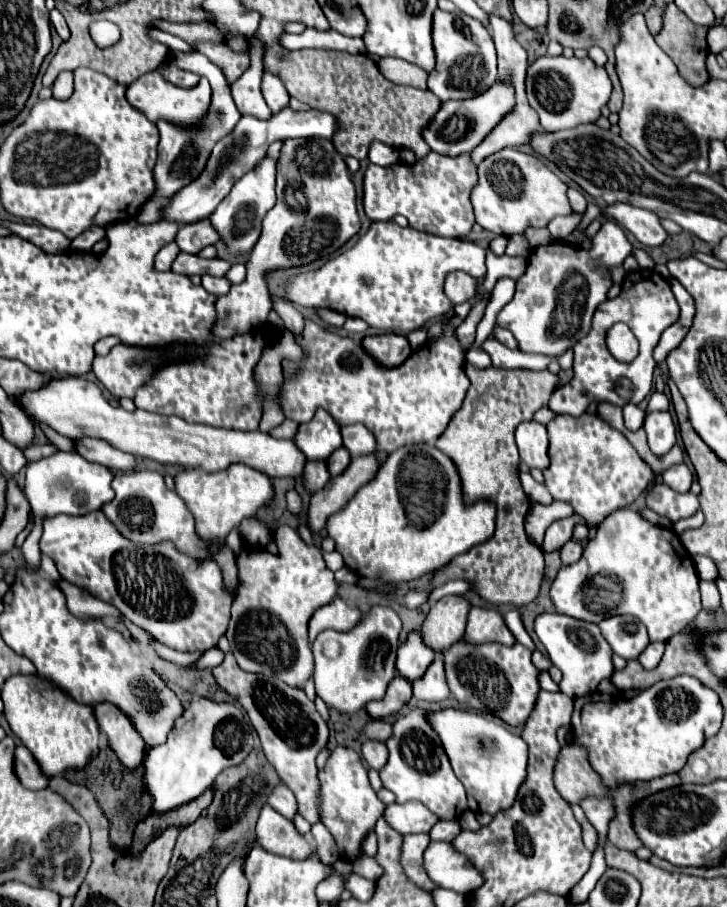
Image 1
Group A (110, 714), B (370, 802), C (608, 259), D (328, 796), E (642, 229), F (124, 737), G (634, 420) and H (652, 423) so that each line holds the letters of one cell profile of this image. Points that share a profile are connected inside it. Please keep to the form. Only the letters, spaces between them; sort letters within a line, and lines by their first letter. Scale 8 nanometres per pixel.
A F
B D
C
E
G
H

